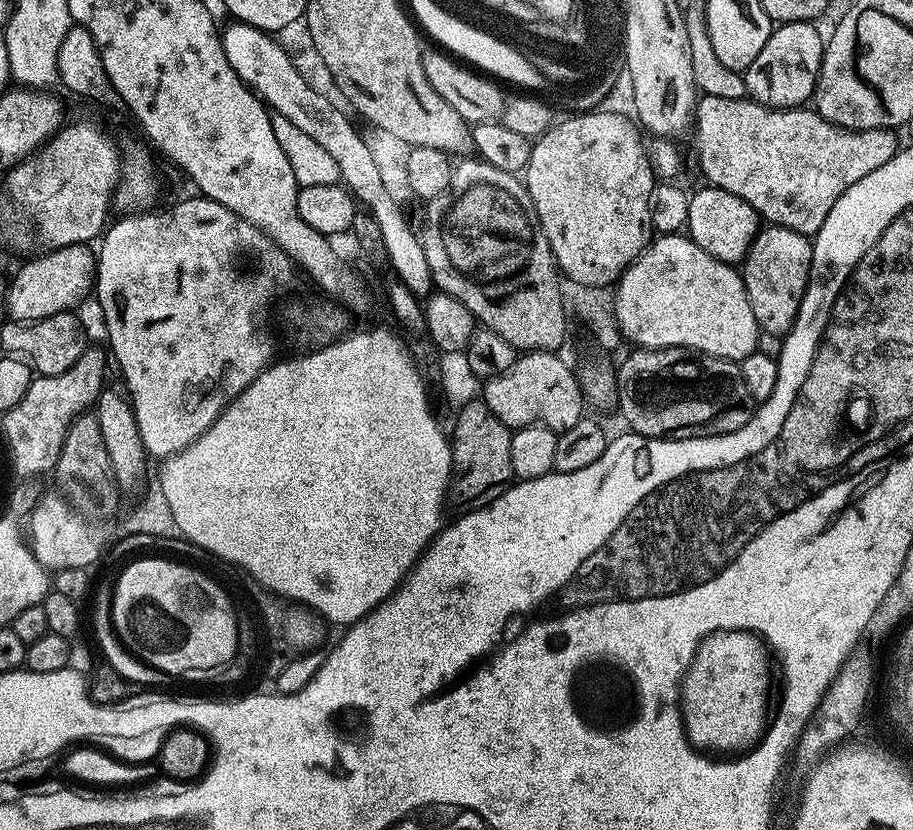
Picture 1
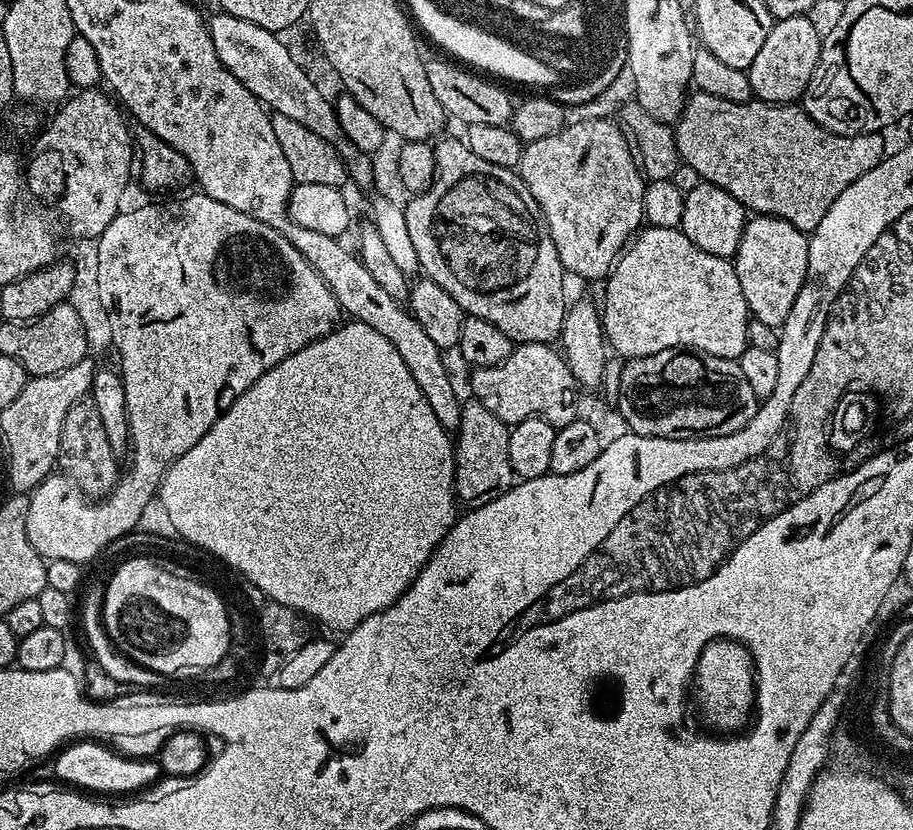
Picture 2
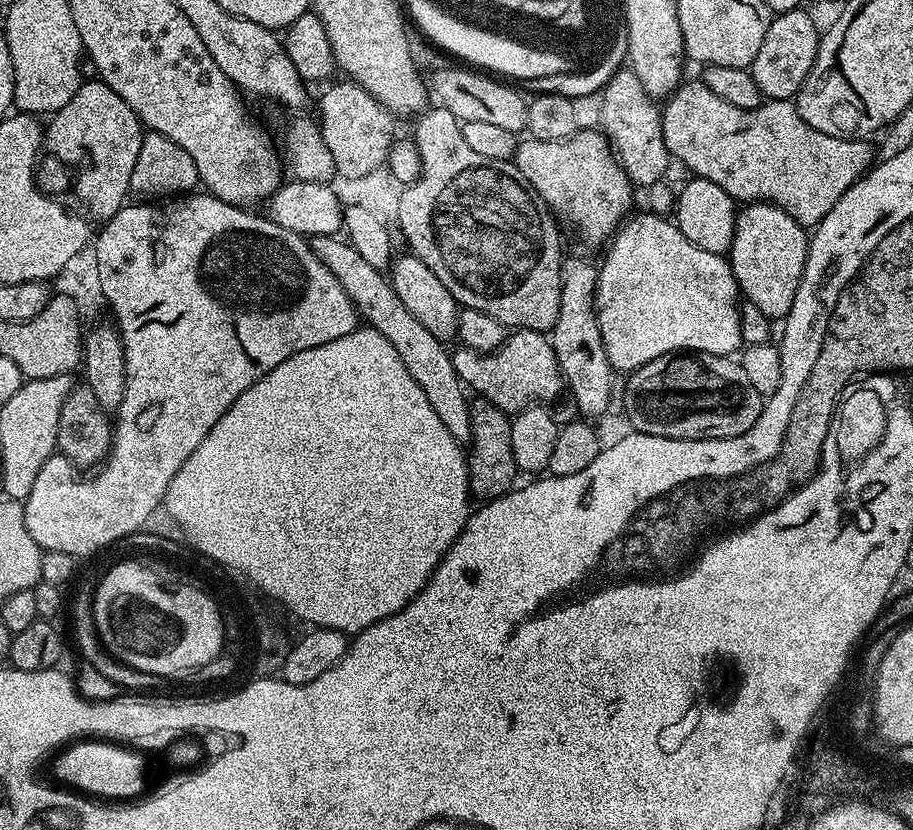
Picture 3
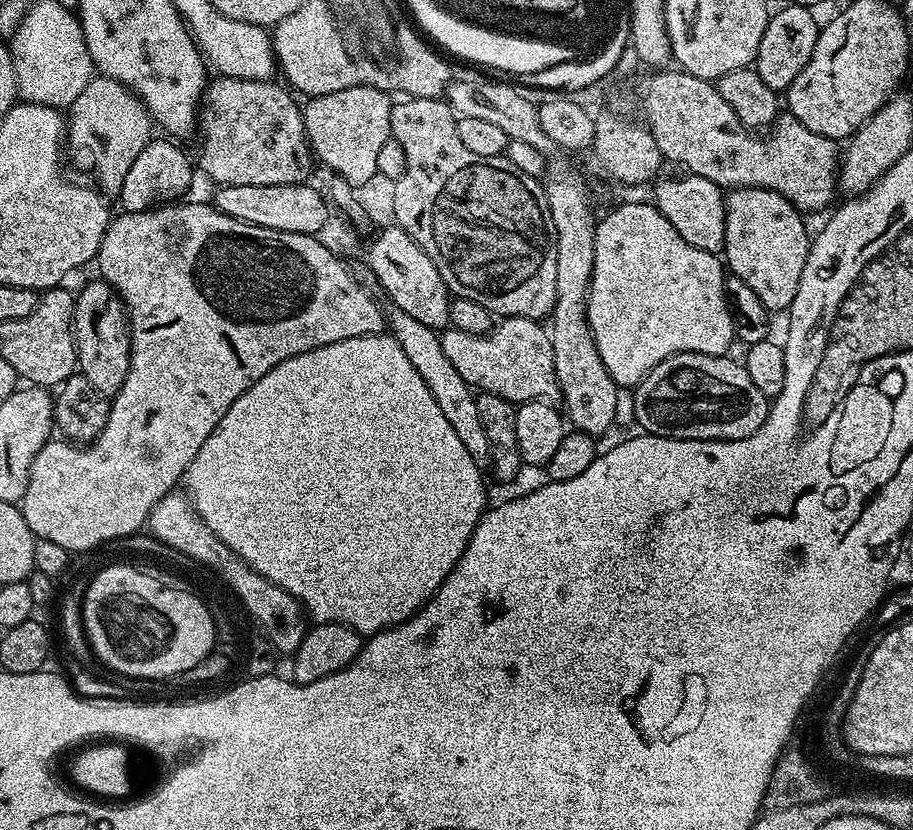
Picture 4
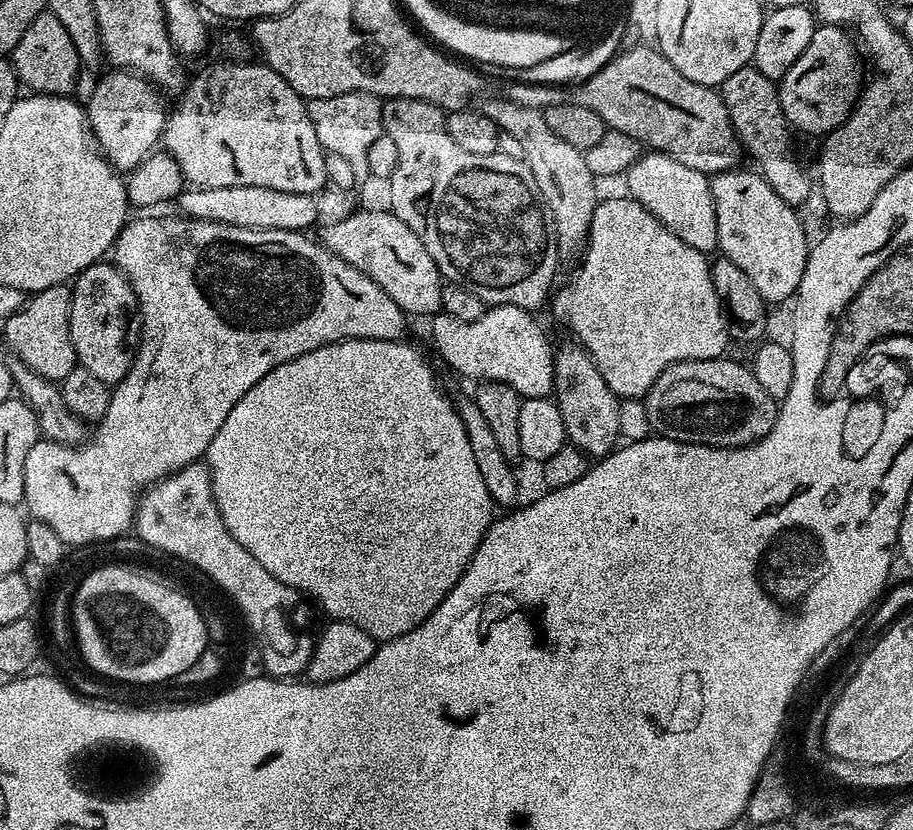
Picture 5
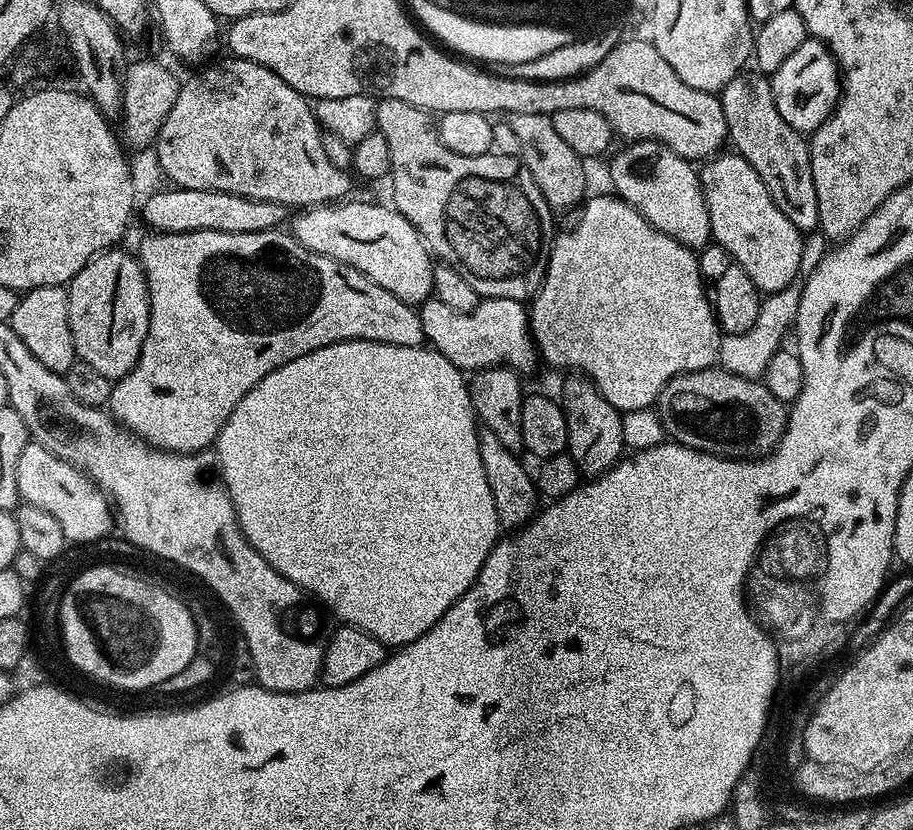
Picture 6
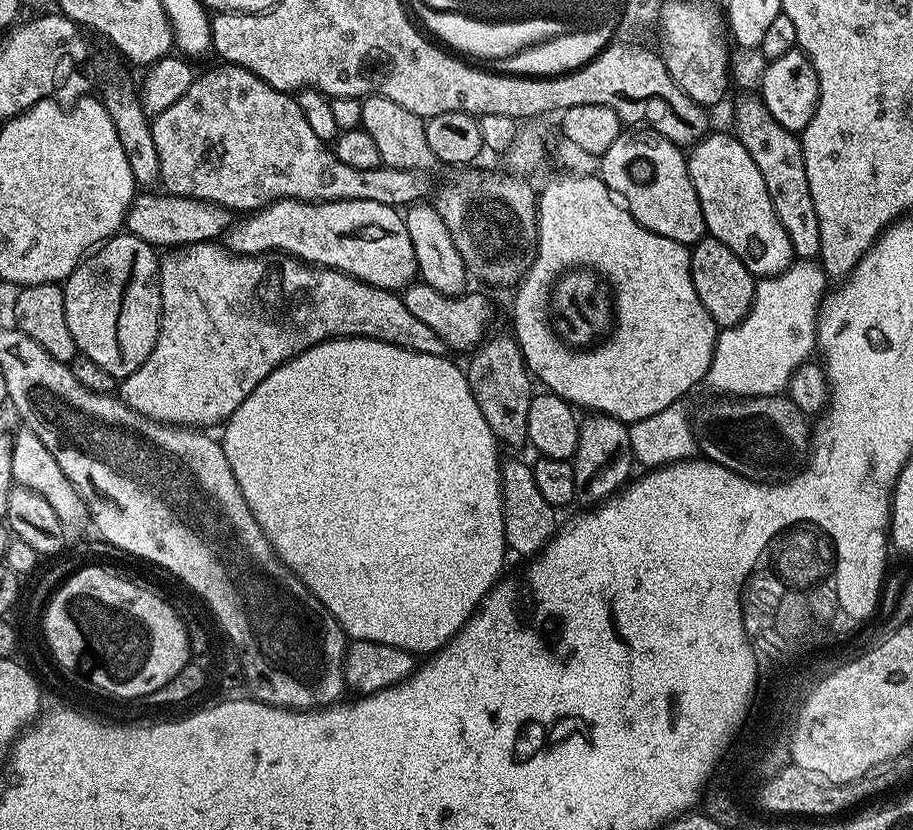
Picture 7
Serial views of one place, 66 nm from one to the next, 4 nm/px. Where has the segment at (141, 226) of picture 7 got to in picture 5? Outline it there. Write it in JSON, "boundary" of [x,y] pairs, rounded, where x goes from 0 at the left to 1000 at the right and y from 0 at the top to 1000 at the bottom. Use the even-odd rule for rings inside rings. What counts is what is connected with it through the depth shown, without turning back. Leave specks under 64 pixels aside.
{"boundary":[[[283,224],[211,225],[199,230],[195,237],[196,254],[209,265],[241,267],[248,272],[265,272],[274,277],[299,275],[319,280],[333,280],[349,263],[350,251],[346,243],[346,236],[313,234],[311,229],[291,229]]]}

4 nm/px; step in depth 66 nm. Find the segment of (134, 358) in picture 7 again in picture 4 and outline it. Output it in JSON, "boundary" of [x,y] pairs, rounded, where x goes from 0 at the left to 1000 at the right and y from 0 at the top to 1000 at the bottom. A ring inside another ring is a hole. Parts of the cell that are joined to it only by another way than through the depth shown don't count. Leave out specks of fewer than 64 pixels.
{"boundary":[[[102,335],[89,352],[82,353],[83,372],[79,398],[83,401],[83,436],[87,452],[92,453],[113,477],[124,478],[130,472],[142,446],[145,430],[145,396],[140,373],[125,347],[116,339]]]}

